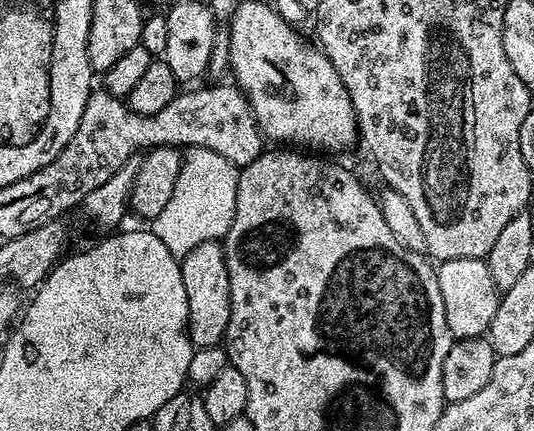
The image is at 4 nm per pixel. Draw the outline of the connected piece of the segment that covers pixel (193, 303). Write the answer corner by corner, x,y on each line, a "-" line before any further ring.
222,241
200,243
200,247
192,247
186,257
181,258
182,274
184,275
184,291
188,295
188,323
186,331
190,335
190,344
195,349
216,347
226,340
226,328
230,318
230,288
228,287
228,263

